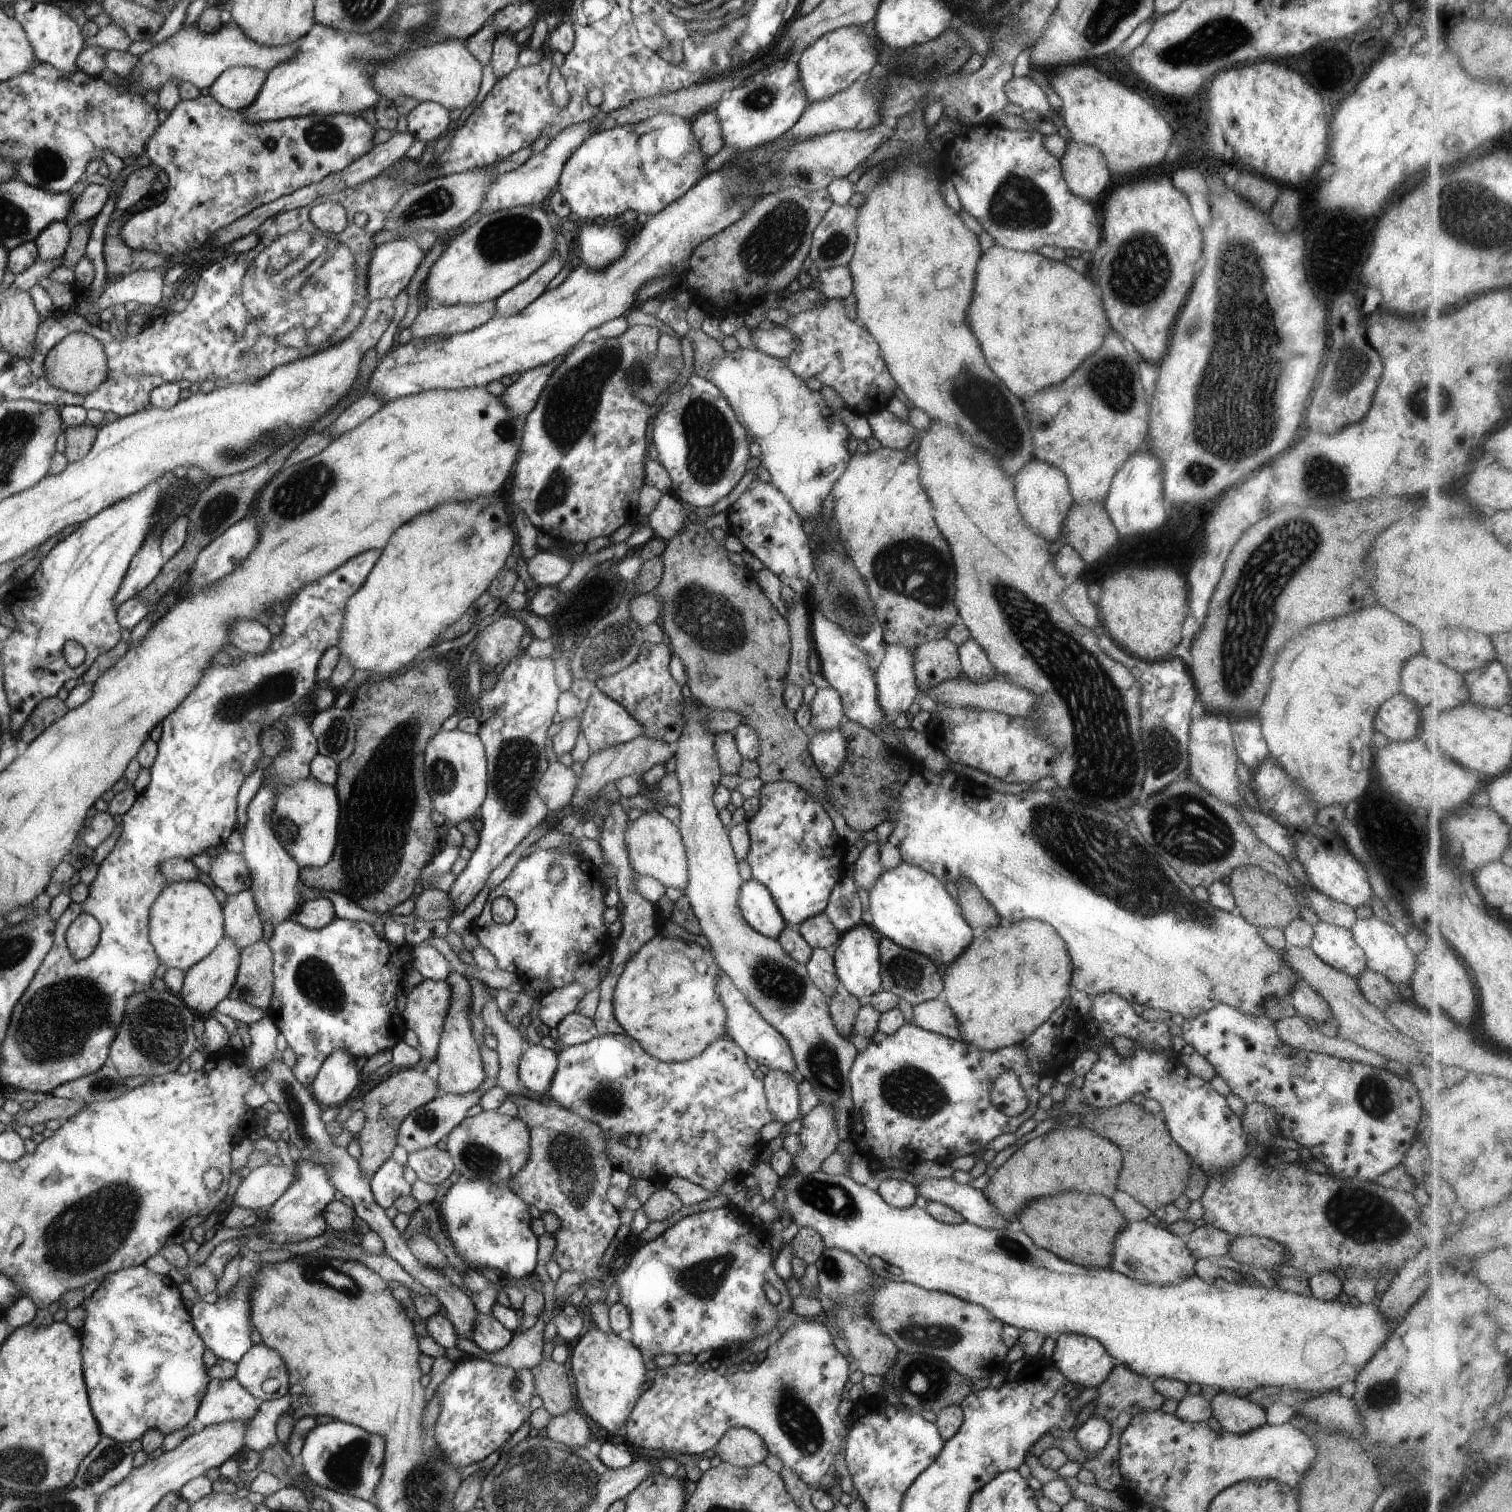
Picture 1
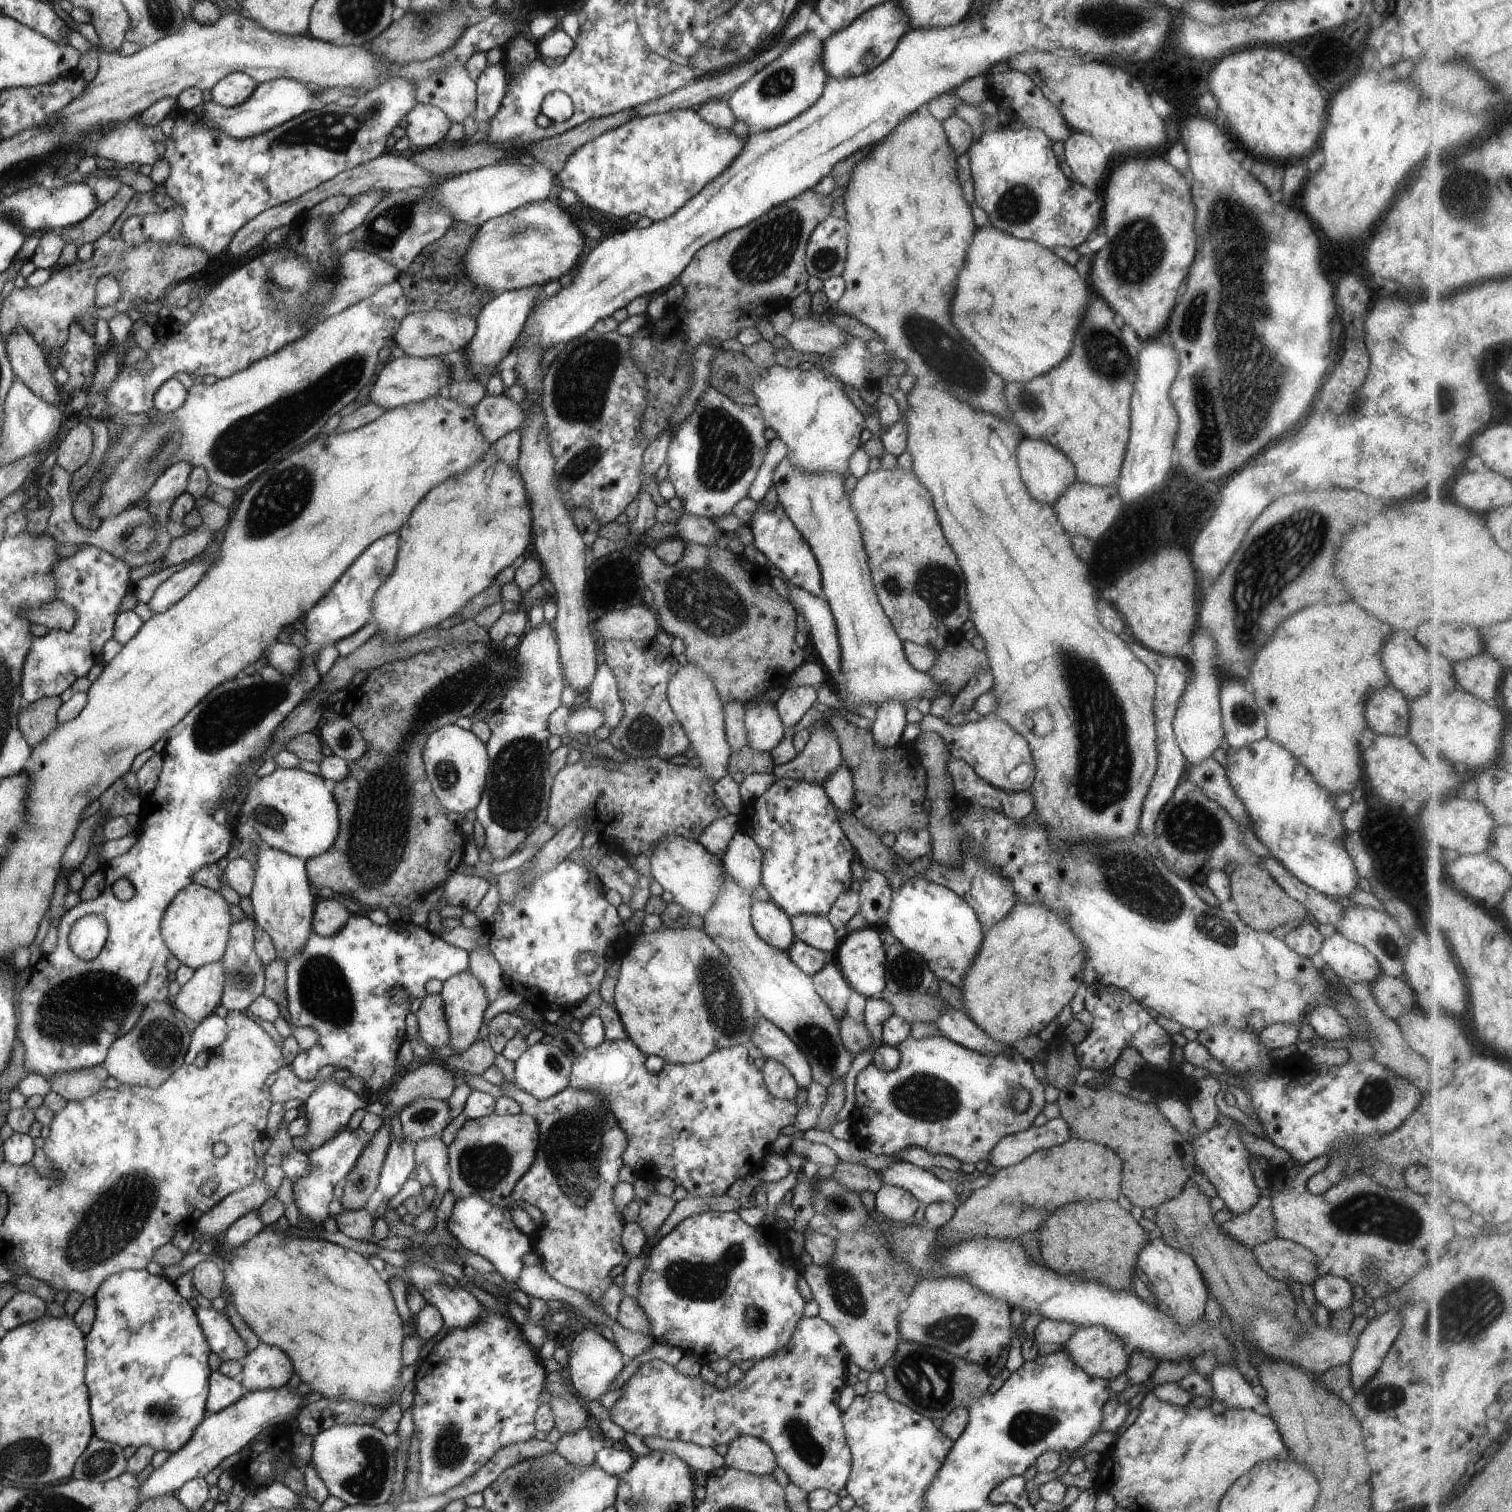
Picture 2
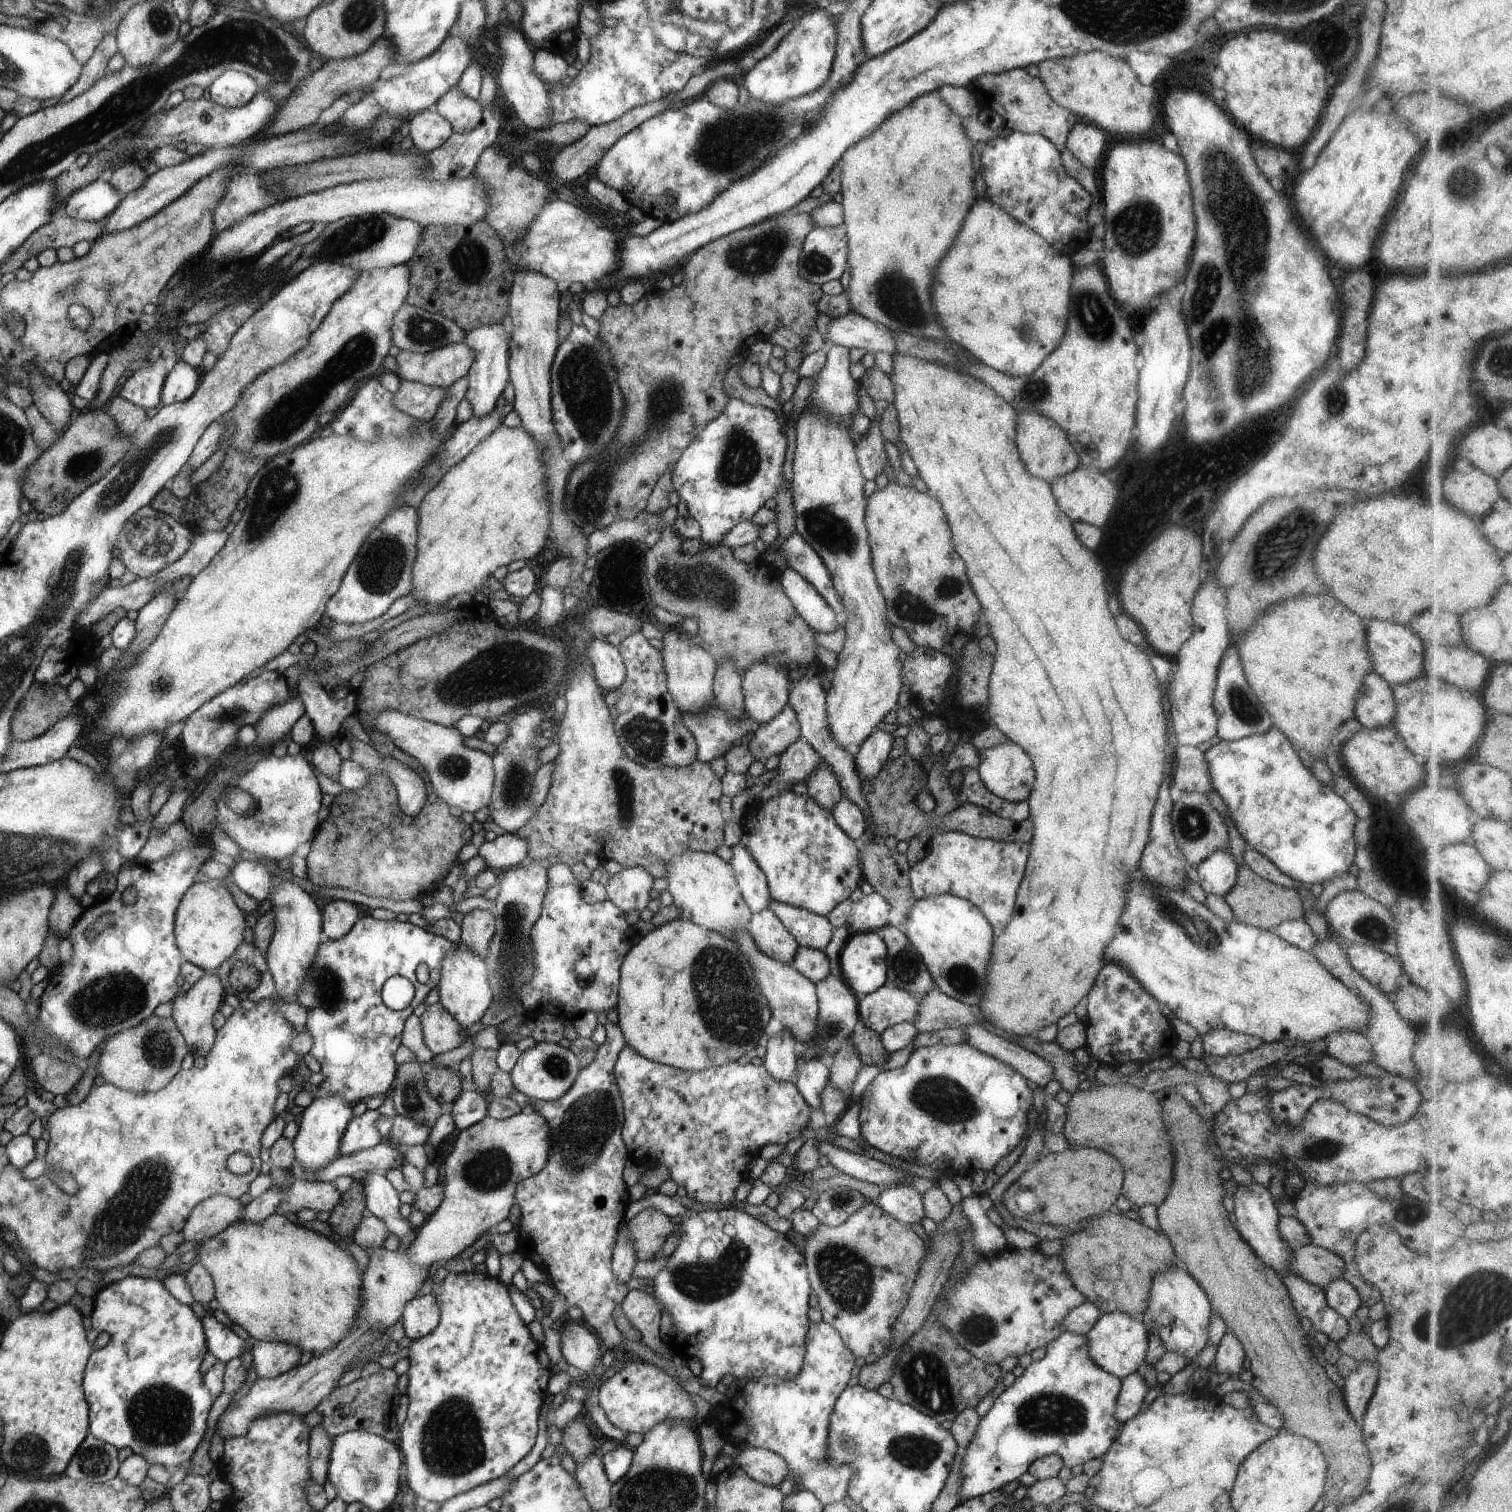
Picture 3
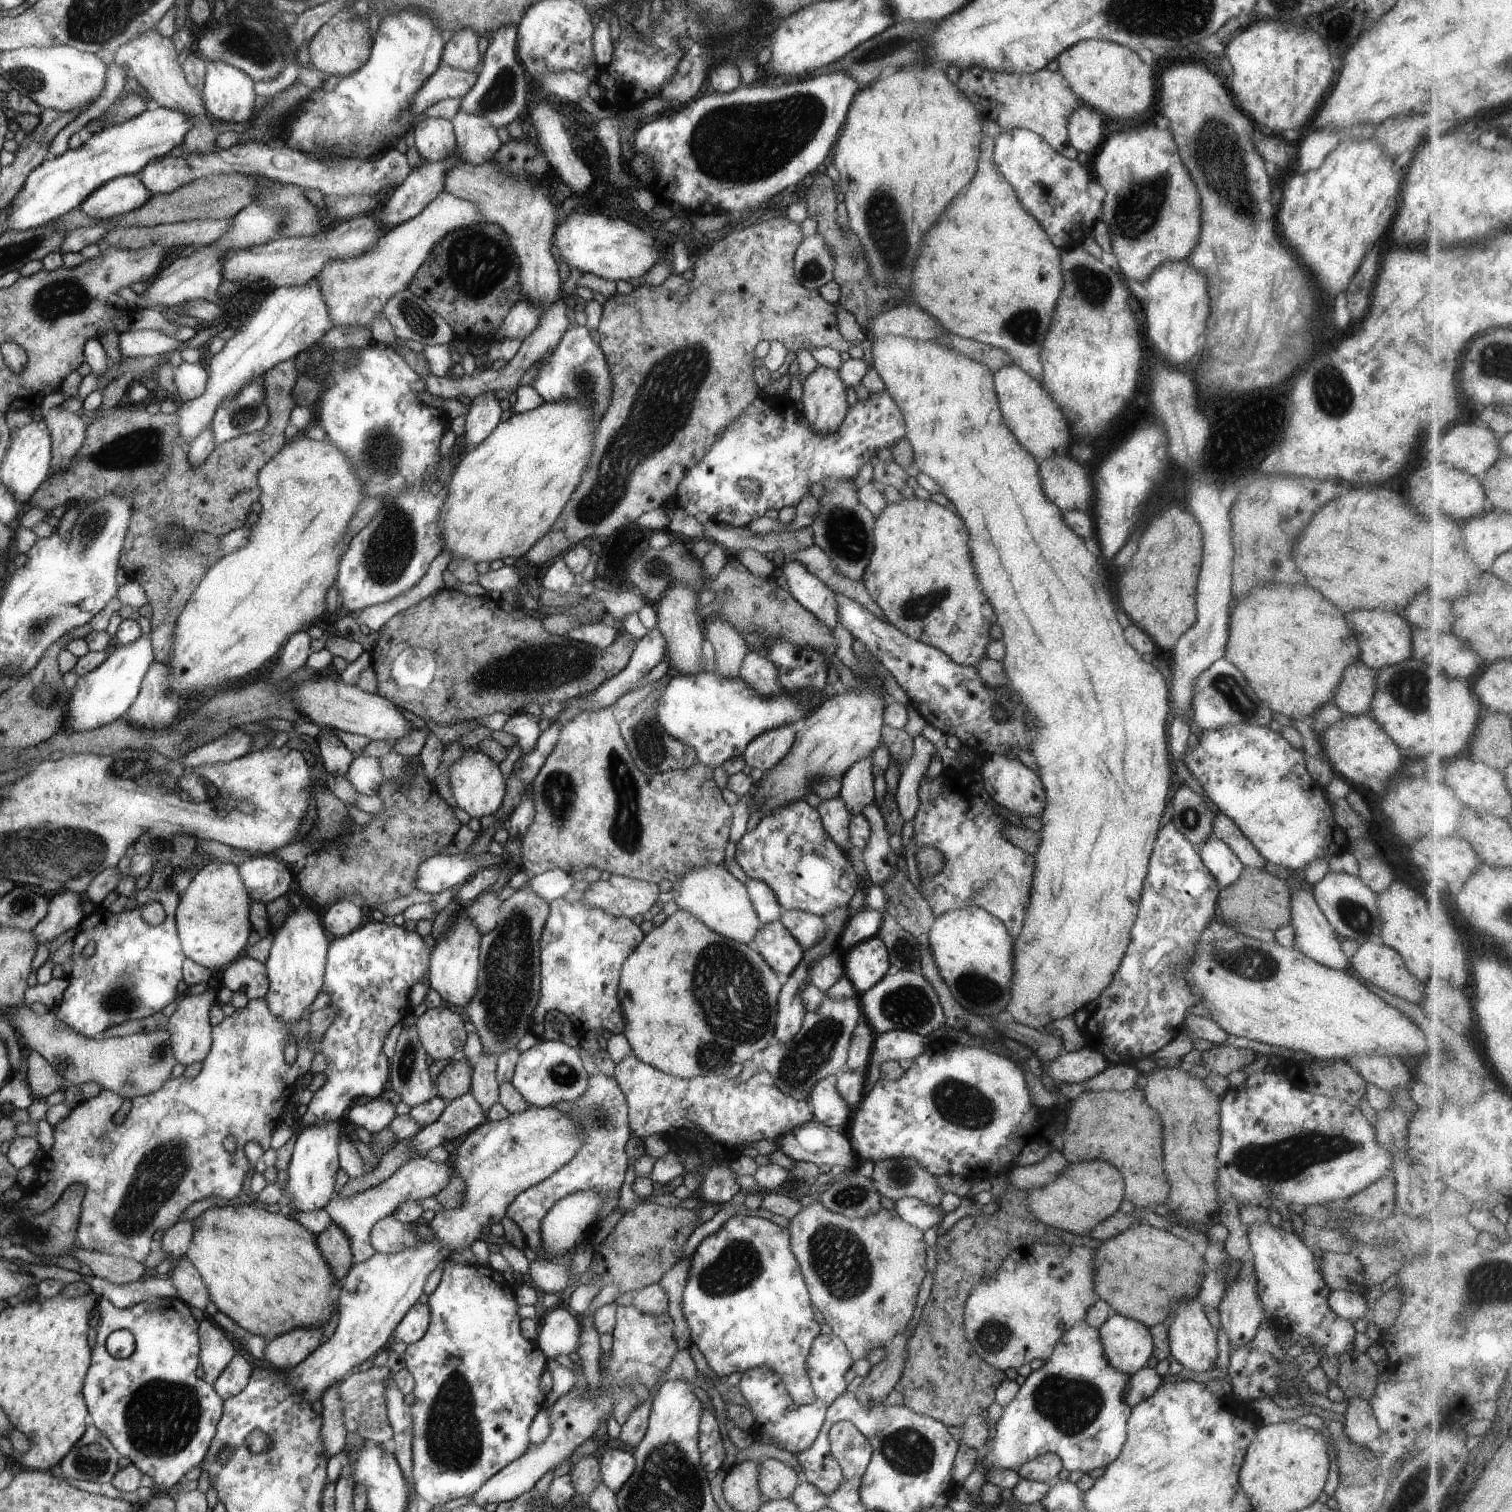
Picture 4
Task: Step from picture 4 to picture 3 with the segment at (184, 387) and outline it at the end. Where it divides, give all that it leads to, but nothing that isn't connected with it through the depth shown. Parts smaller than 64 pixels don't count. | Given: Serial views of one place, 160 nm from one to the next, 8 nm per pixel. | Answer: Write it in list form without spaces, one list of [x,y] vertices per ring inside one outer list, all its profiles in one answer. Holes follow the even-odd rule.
[[[178,361],[171,364],[171,370],[165,378],[162,389],[161,402],[171,405],[177,402],[184,402],[195,394],[200,382],[200,374],[186,361]]]

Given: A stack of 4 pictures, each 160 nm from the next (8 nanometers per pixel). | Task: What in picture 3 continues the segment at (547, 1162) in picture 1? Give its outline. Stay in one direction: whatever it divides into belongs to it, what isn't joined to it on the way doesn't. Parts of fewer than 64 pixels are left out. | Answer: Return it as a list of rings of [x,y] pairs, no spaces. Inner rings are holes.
[[[609,1023],[605,1026],[607,1032],[607,1039],[605,1043],[602,1043],[597,1052],[595,1060],[587,1067],[584,1067],[580,1073],[578,1073],[577,1081],[574,1082],[573,1087],[568,1091],[565,1097],[561,1097],[555,1102],[543,1102],[535,1099],[531,1099],[532,1111],[539,1113],[544,1119],[548,1120],[550,1131],[552,1132],[552,1156],[549,1158],[549,1162],[546,1164],[545,1169],[541,1173],[536,1174],[534,1177],[528,1178],[517,1186],[516,1201],[520,1207],[520,1213],[522,1217],[519,1223],[520,1239],[518,1241],[518,1252],[520,1252],[524,1258],[530,1260],[540,1271],[543,1271],[552,1282],[554,1289],[564,1295],[566,1304],[569,1307],[575,1305],[582,1310],[583,1320],[586,1324],[590,1324],[592,1330],[598,1332],[598,1338],[602,1338],[602,1344],[608,1347],[608,1350],[612,1350],[615,1354],[620,1355],[623,1353],[623,1337],[619,1332],[616,1324],[616,1320],[613,1318],[614,1310],[624,1301],[629,1289],[626,1285],[620,1284],[612,1273],[612,1257],[613,1257],[613,1244],[615,1243],[615,1237],[619,1232],[619,1225],[624,1222],[624,1214],[626,1204],[630,1202],[629,1191],[630,1188],[624,1183],[623,1171],[627,1160],[629,1159],[629,1153],[623,1142],[621,1133],[622,1126],[625,1122],[625,1113],[623,1108],[623,1101],[619,1089],[617,1088],[617,1077],[614,1074],[616,1068],[617,1058],[620,1051],[626,1046],[623,1032],[618,1025]]]

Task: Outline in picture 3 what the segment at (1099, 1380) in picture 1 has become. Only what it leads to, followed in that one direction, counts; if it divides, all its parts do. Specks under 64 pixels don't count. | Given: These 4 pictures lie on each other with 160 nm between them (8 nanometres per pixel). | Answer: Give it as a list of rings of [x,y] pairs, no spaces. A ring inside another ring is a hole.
[[[1104,1313],[1086,1334],[1086,1348],[1094,1364],[1122,1380],[1142,1371],[1145,1366],[1144,1356],[1148,1349],[1149,1334],[1142,1321],[1133,1320],[1128,1314]]]

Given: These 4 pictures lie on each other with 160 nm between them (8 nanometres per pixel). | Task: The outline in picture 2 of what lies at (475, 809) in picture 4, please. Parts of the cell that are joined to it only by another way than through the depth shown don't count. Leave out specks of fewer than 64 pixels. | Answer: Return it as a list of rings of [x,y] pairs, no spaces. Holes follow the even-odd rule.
[[[455,724],[442,725],[426,737],[421,757],[426,763],[426,772],[433,785],[434,794],[450,812],[466,815],[480,804],[484,796],[486,770],[489,770],[488,764],[492,764],[486,756],[487,748],[472,730],[464,730]]]

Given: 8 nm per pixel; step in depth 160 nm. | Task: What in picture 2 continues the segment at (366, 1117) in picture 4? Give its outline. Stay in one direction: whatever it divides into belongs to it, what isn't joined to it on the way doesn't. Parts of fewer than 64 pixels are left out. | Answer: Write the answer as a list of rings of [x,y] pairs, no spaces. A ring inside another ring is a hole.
[[[346,1128],[333,1136],[325,1145],[307,1154],[311,1162],[311,1173],[292,1184],[294,1202],[299,1214],[316,1226],[322,1225],[324,1220],[330,1216],[328,1204],[335,1197],[334,1186],[354,1168],[370,1139],[371,1135],[367,1135],[360,1129],[352,1131],[352,1129]]]

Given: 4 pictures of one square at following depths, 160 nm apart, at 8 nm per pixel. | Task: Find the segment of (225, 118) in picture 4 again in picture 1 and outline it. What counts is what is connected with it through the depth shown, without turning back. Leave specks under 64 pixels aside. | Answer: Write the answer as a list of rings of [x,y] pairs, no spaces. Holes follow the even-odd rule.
[[[256,67],[230,68],[209,86],[209,94],[223,107],[241,111],[253,104],[267,78],[268,73]]]

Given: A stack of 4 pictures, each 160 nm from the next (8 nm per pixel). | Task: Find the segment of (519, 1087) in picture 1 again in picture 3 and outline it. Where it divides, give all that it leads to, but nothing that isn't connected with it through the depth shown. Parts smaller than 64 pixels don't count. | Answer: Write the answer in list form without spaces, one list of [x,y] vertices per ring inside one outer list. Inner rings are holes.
[[[489,908],[469,910],[462,920],[461,940],[468,948],[478,951],[485,958],[490,939],[495,933],[495,918]]]

